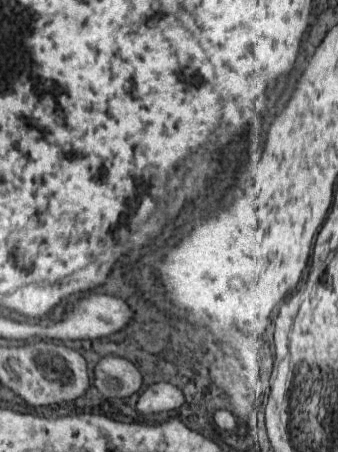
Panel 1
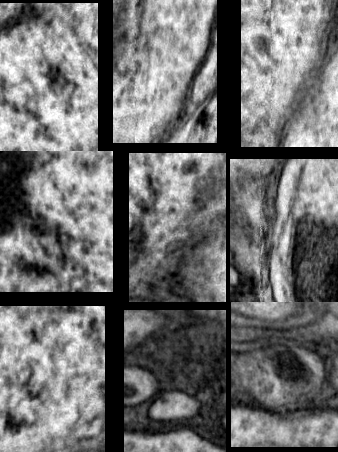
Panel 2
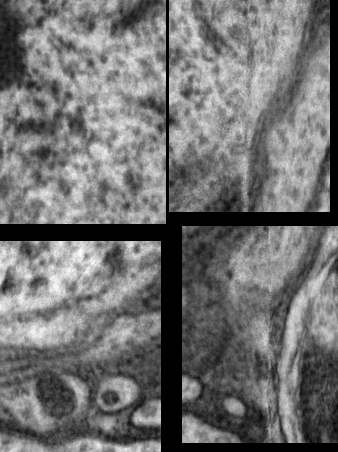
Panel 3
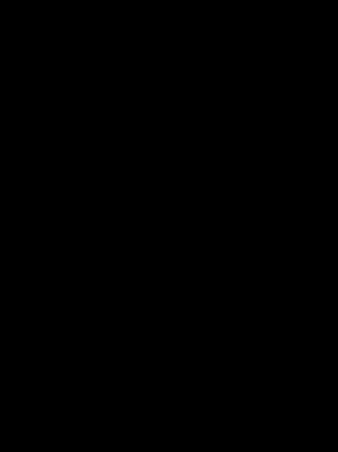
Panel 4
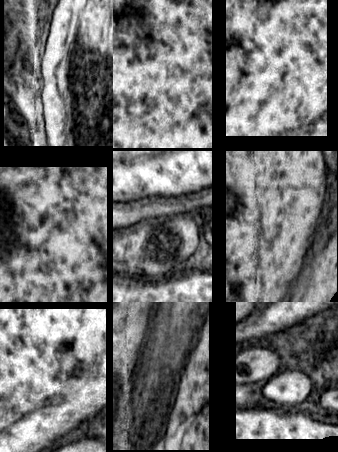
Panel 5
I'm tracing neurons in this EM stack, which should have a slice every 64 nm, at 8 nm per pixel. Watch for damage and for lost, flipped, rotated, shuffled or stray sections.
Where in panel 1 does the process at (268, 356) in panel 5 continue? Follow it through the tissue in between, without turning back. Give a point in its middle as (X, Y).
(116, 378)

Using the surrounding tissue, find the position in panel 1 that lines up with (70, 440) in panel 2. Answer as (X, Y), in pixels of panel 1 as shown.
(78, 285)

